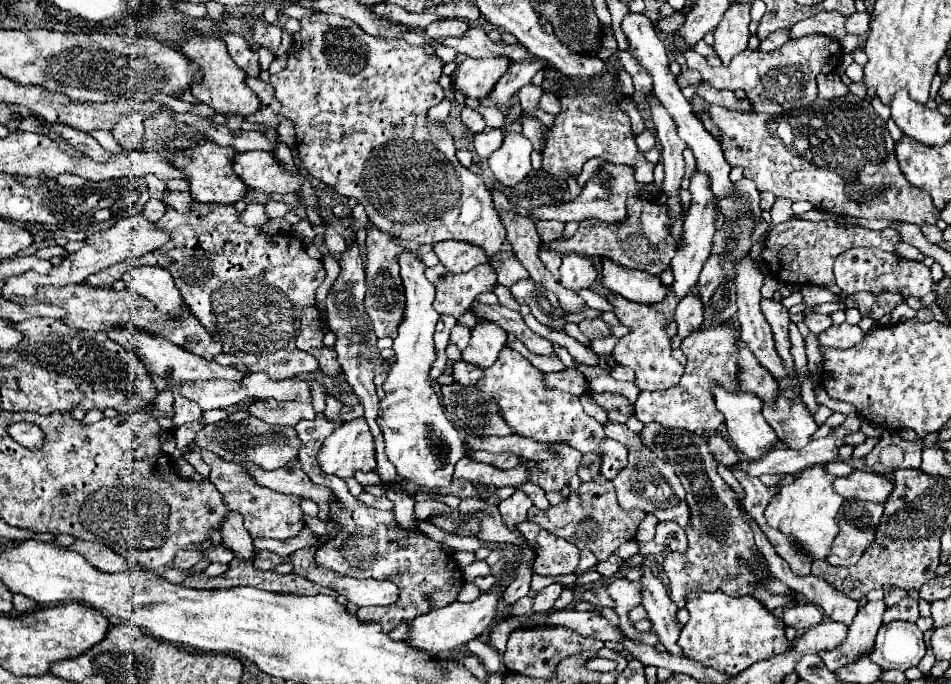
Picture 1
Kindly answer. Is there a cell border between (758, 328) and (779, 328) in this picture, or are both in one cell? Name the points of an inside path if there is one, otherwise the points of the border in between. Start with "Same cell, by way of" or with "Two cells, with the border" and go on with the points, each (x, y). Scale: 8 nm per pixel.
Two cells, with the border (762, 299), (761, 310), (766, 321), (770, 324), (776, 351), (778, 355), (781, 355), (789, 374), (796, 380)

